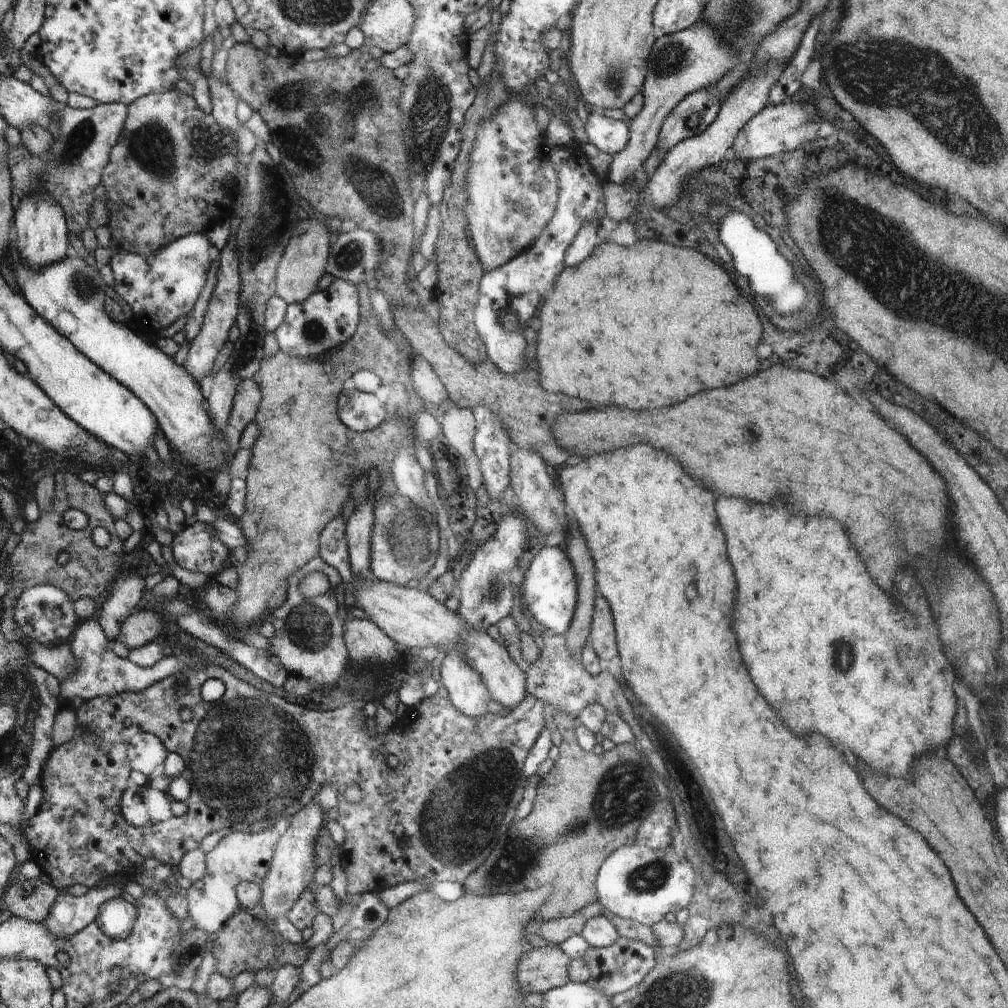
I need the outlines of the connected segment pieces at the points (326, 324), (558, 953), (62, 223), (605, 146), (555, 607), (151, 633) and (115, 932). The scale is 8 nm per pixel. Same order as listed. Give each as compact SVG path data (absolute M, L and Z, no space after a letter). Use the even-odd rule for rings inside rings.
M335 279L326 290L319 290L304 302L288 305L285 320L275 335L279 350L293 357L320 358L329 350L354 338L361 306L358 306L358 286L344 279Z
M534 947L522 960L522 984L526 984L526 994L544 994L554 987L561 987L569 980L571 959L560 949L554 947Z
M50 194L26 195L21 199L14 219L14 230L19 256L33 267L43 267L54 264L66 258L68 250L68 229L66 228L65 210L61 204Z
M593 111L587 117L585 129L589 142L606 154L614 155L624 150L629 142L629 125Z
M549 544L542 548L528 568L522 588L523 607L538 623L546 627L546 634L565 635L571 628L578 608L578 577L566 549Z
M155 611L133 613L125 620L121 634L115 641L123 642L127 648L137 649L154 641L165 631L165 620L162 614Z
M120 896L101 904L100 914L95 923L102 928L106 936L114 940L122 940L130 936L136 921L136 906Z

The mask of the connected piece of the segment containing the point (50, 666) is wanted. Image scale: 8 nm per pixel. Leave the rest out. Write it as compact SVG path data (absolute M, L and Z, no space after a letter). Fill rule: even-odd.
M33 641L28 643L31 651L31 662L52 673L59 681L63 681L77 671L79 664L69 642L46 646Z

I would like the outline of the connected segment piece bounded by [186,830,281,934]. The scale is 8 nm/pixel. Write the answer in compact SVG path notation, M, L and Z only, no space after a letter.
M276 830L257 833L232 831L211 852L205 854L205 875L186 890L189 916L194 927L210 934L225 927L231 916L240 909L236 885L242 881L260 884L271 869L274 849L280 837Z

